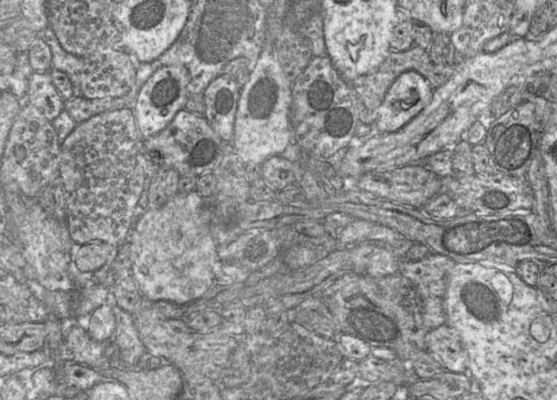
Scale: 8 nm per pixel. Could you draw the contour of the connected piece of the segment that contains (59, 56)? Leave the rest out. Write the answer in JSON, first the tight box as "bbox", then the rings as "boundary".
{"bbox":[39,25,82,96],"boundary":[[[48,25],[43,32],[39,33],[52,53],[52,68],[65,73],[73,86],[73,95],[81,96],[80,71],[82,68],[81,57],[65,51],[57,40],[52,28]]]}

